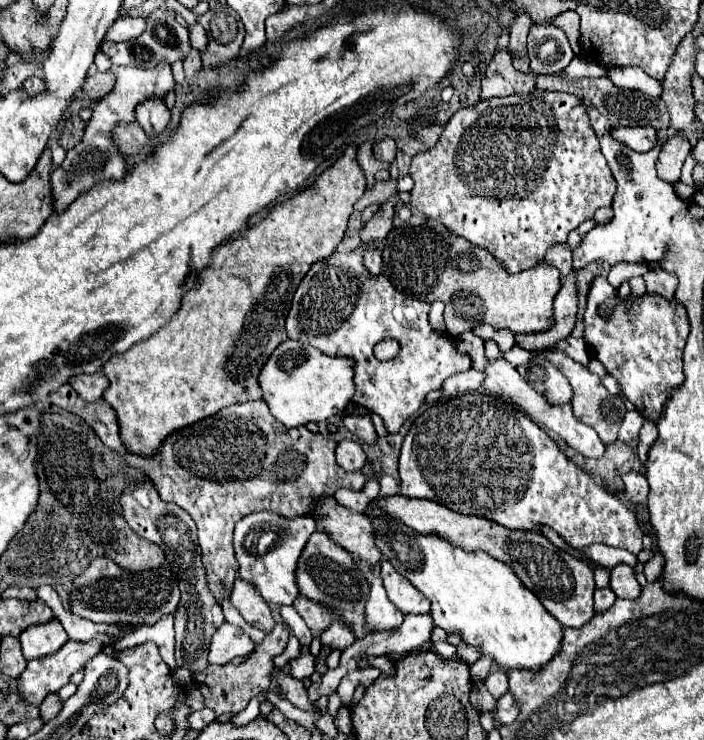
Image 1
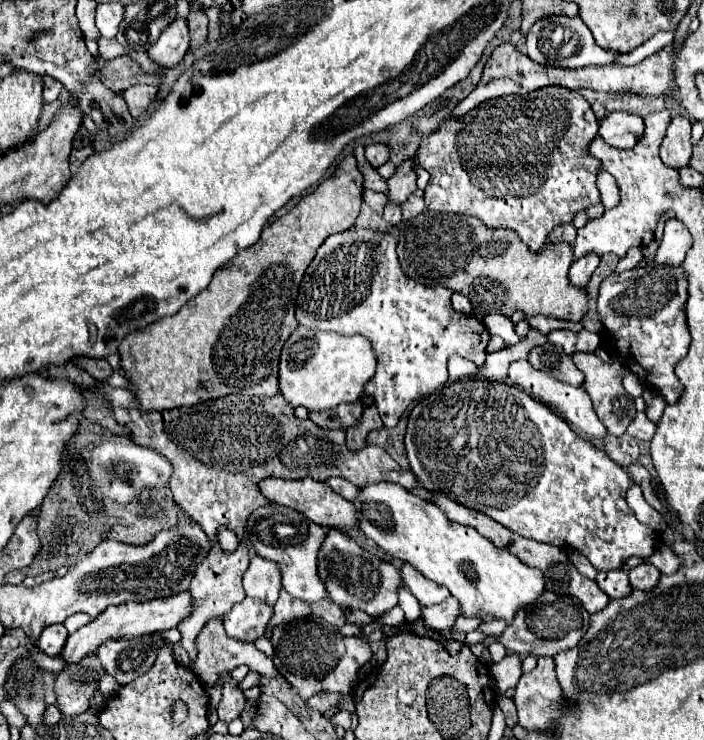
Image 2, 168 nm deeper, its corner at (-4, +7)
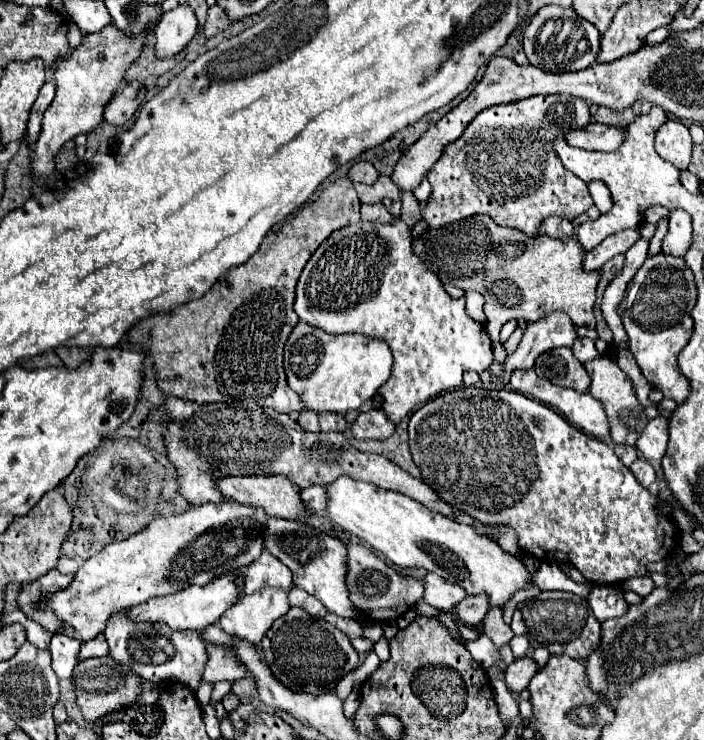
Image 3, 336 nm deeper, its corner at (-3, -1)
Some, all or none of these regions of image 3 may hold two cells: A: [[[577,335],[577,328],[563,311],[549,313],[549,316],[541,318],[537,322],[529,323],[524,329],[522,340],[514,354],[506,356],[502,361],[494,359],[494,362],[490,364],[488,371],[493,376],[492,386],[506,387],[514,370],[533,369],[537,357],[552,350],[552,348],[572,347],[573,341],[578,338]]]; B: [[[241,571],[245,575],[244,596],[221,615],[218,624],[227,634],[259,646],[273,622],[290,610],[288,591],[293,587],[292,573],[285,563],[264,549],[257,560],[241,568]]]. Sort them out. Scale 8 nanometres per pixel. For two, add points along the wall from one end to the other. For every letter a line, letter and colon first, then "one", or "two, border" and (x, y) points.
A: one
B: two, border (288, 590), (277, 587), (265, 587), (244, 595)

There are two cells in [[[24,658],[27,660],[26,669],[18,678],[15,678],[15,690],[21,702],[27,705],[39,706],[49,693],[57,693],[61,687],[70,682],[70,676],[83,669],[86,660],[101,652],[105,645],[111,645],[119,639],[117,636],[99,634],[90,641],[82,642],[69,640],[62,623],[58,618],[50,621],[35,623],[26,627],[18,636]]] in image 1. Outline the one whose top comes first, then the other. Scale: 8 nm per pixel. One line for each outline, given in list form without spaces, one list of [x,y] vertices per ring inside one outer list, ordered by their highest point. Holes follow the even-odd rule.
[[[58,618],[30,625],[20,633],[18,638],[26,660],[51,655],[69,641],[68,635]]]
[[[99,634],[86,642],[69,640],[61,649],[51,653],[51,655],[27,660],[26,669],[22,671],[18,678],[15,678],[15,690],[21,698],[21,702],[27,705],[39,706],[46,695],[57,693],[61,687],[65,687],[70,682],[70,676],[83,669],[86,660],[92,659],[94,655],[101,652],[103,646],[114,644],[117,639],[119,639],[117,636]]]

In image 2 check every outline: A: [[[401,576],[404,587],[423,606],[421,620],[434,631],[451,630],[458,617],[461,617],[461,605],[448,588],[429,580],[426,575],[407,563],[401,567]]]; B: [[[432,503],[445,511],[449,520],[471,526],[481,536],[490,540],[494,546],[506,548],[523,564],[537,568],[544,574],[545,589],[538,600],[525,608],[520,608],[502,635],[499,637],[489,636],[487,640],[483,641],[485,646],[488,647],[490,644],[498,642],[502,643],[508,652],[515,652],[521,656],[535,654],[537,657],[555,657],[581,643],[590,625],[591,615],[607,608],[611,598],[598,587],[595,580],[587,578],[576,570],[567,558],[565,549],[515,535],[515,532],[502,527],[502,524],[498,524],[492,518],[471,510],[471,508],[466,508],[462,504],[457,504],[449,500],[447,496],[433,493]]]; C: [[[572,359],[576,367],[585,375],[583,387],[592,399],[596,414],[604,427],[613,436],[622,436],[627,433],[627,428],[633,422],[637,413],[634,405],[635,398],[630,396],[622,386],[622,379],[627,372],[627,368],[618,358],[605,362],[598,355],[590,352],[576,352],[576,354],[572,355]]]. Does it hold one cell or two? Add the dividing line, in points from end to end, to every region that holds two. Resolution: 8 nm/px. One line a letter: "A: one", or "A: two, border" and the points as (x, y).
A: two, border (451, 595), (439, 603), (423, 607)
B: two, border (544, 589), (572, 595), (591, 614)
C: one

